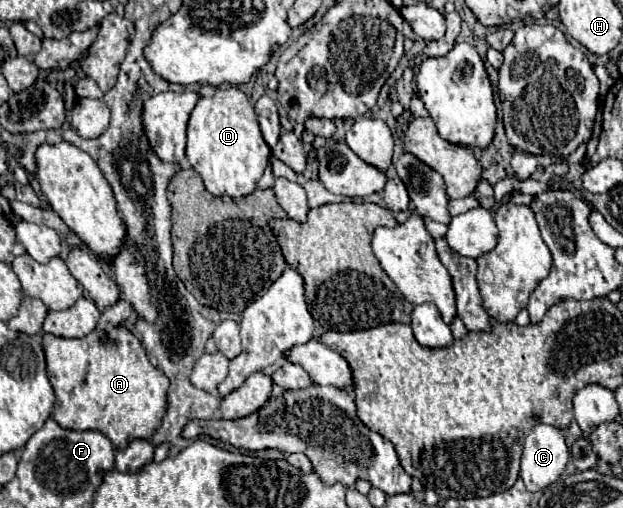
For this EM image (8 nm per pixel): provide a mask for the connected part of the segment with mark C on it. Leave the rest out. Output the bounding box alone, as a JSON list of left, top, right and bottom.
[521,425,569,491]

